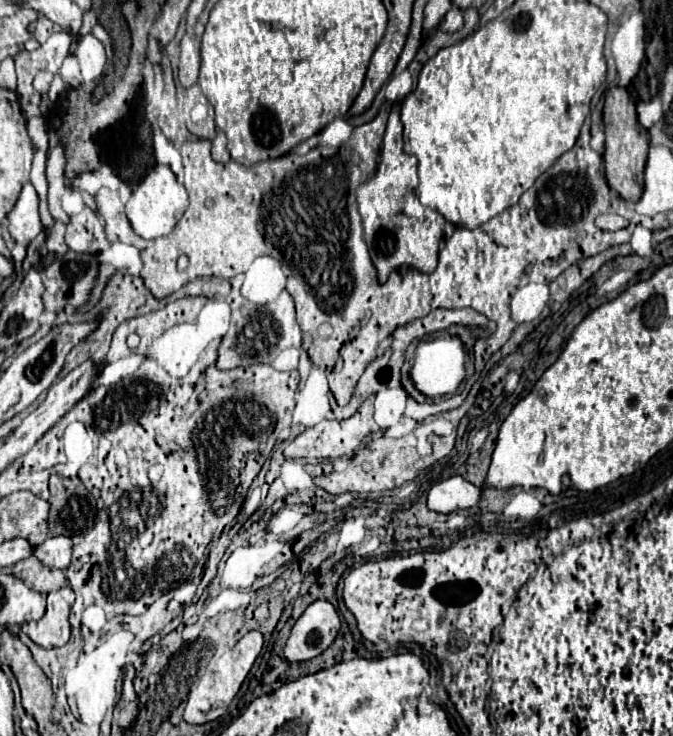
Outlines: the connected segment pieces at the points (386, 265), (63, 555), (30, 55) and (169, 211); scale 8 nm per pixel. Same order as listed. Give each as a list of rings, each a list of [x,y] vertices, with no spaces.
[[[393,105],[377,171],[369,181],[361,183],[355,193],[363,219],[363,239],[369,247],[379,283],[385,283],[389,273],[401,265],[415,267],[421,273],[435,271],[445,227],[445,219],[437,211],[423,207],[417,199],[417,159],[403,151],[401,131],[403,125],[399,121],[399,105]]]
[[[57,535],[57,537],[49,537],[45,543],[35,547],[33,555],[43,565],[49,565],[55,569],[67,569],[71,563],[71,549],[73,549],[71,539],[65,535]]]
[[[67,31],[53,33],[39,49],[35,51],[21,51],[15,59],[17,69],[17,95],[21,101],[31,101],[35,95],[35,89],[31,85],[33,77],[39,71],[51,71],[57,73],[63,59],[67,57],[71,43],[71,35]]]
[[[157,165],[131,193],[131,199],[127,201],[127,219],[133,227],[133,231],[143,239],[157,239],[163,235],[169,235],[181,215],[185,213],[189,205],[185,187],[175,179],[175,173],[167,165]]]

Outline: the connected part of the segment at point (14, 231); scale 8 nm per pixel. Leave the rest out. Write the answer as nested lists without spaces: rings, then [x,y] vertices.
[[[25,183],[17,203],[13,205],[11,213],[7,215],[9,221],[9,233],[15,239],[15,243],[21,245],[29,245],[29,241],[33,241],[39,233],[41,233],[41,219],[39,219],[39,211],[37,211],[39,199],[37,199],[37,191],[31,183]]]

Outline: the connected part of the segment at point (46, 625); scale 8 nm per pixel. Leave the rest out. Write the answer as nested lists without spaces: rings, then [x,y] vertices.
[[[61,587],[47,595],[47,611],[39,621],[27,623],[27,635],[43,649],[61,647],[69,641],[69,609],[75,601],[71,587]]]

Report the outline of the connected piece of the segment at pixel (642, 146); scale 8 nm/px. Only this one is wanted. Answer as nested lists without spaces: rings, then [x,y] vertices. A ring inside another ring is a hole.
[[[611,87],[605,95],[603,107],[603,123],[605,123],[605,175],[607,183],[613,191],[617,191],[625,201],[637,201],[643,193],[643,169],[649,151],[647,129],[637,121],[635,105],[629,99],[625,87]]]

